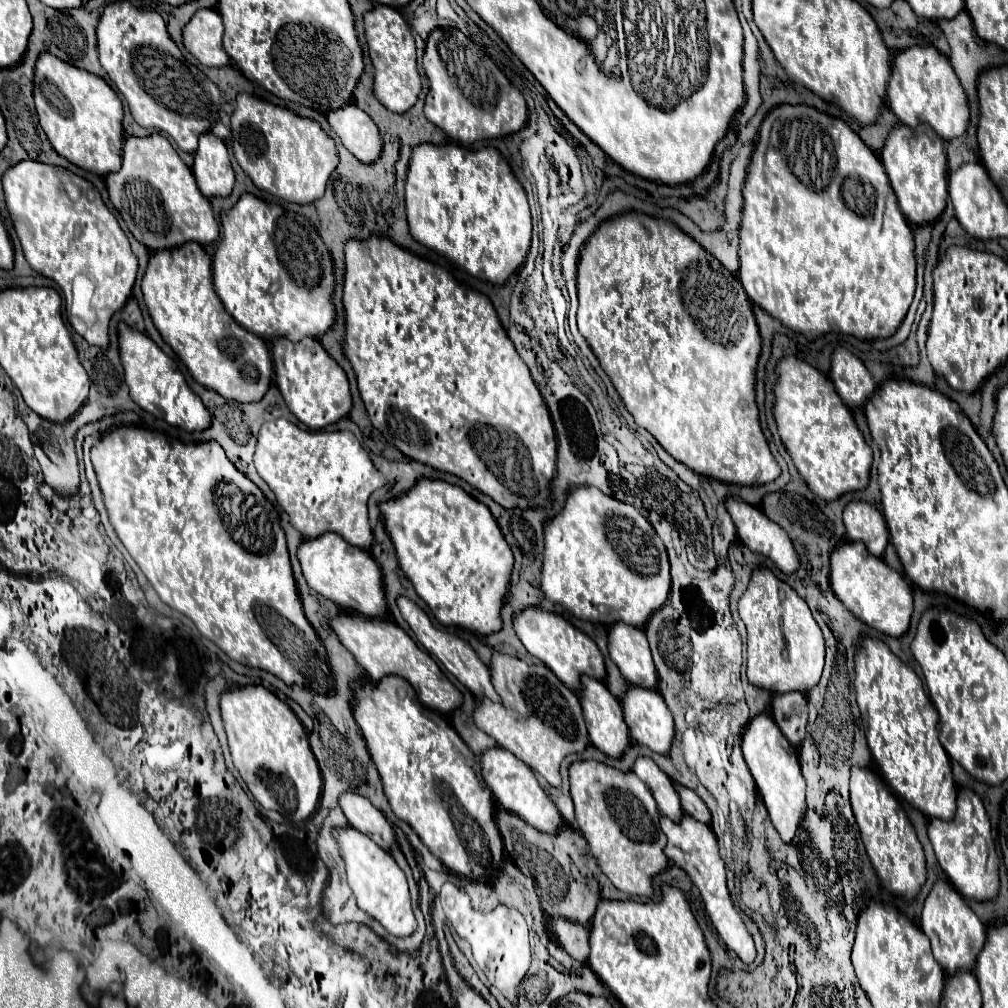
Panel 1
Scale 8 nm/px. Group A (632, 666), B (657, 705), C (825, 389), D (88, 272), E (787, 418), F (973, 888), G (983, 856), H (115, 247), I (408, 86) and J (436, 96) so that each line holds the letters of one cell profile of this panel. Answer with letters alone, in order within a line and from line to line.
A
B
C E
D H
F G
I
J

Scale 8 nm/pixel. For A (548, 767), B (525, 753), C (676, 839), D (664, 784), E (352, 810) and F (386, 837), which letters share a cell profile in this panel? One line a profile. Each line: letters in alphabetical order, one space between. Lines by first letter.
A B
C
D
E F

